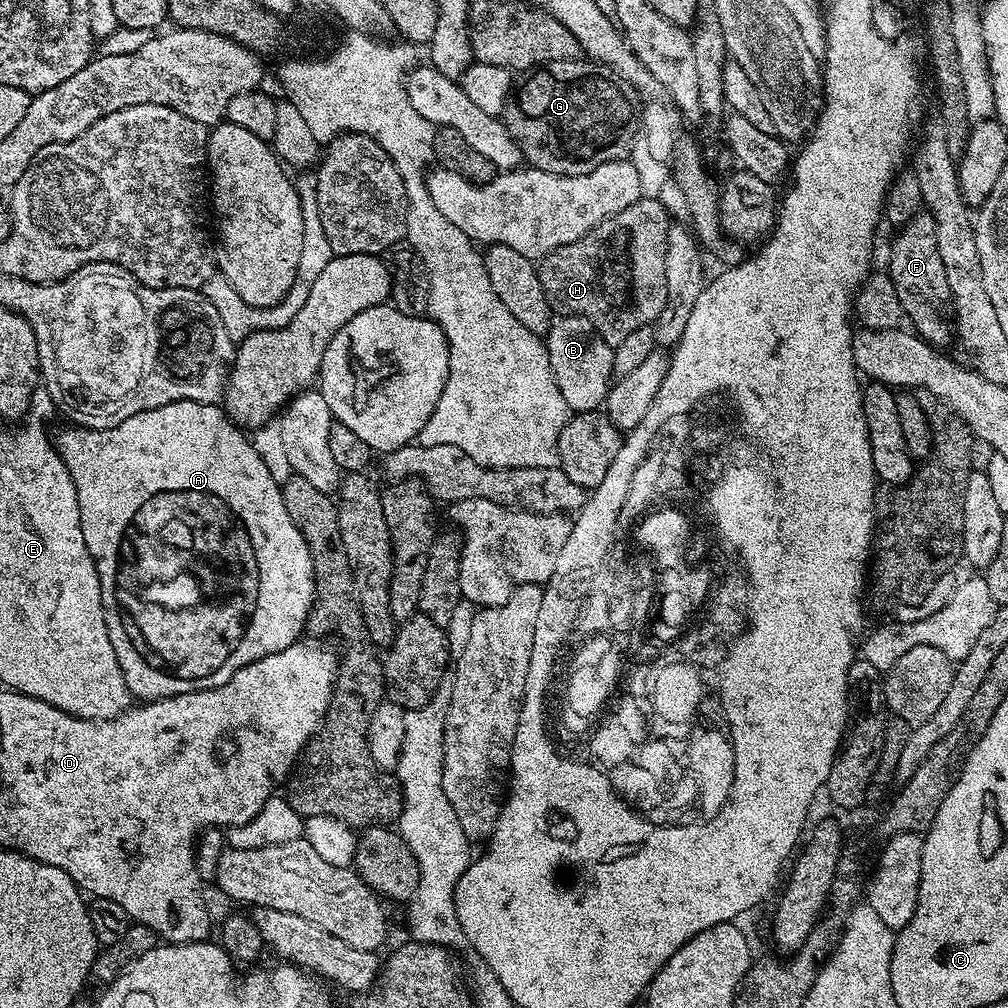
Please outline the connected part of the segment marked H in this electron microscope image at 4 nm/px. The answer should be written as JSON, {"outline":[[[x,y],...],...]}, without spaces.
{"outline":[[[641,198],[582,234],[578,242],[558,246],[539,261],[542,290],[553,313],[586,318],[613,346],[633,330],[655,325],[662,306],[666,306],[666,234],[670,217],[662,201]]]}

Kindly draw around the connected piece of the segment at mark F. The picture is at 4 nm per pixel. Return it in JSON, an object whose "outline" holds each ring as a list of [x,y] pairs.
{"outline":[[[927,214],[915,216],[909,224],[903,225],[900,232],[892,240],[892,245],[888,248],[888,265],[886,271],[888,277],[894,282],[894,290],[898,290],[898,302],[900,303],[901,313],[906,317],[916,335],[931,344],[937,350],[944,350],[948,343],[953,343],[954,328],[944,317],[944,308],[950,304],[950,286],[946,286],[946,269],[942,267],[942,257],[938,255],[938,234],[934,232],[934,218]]]}

